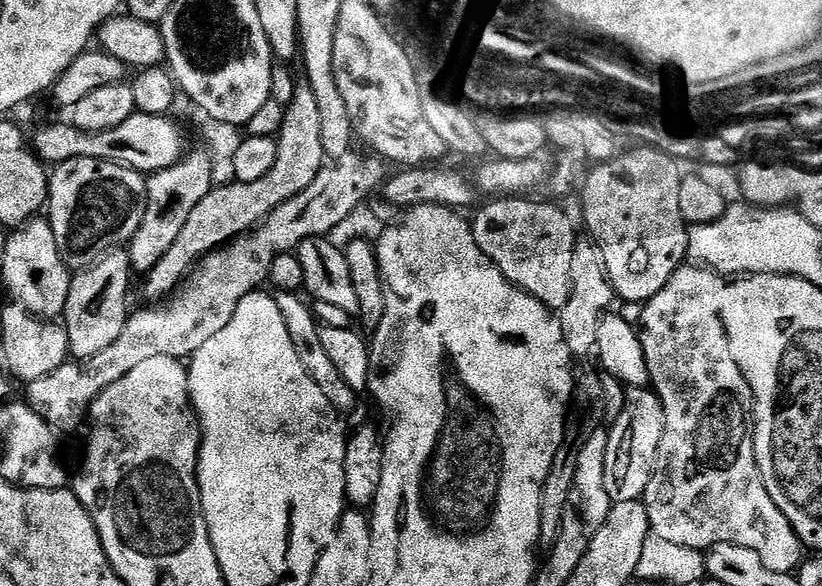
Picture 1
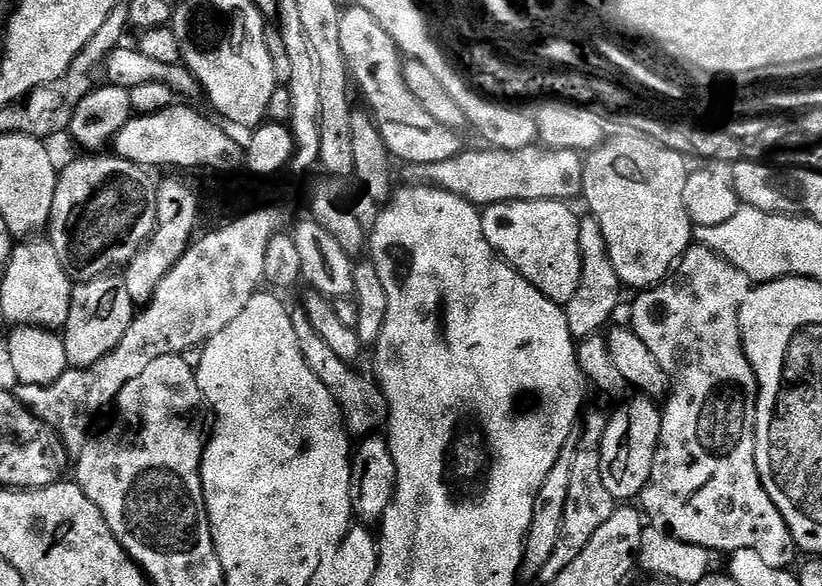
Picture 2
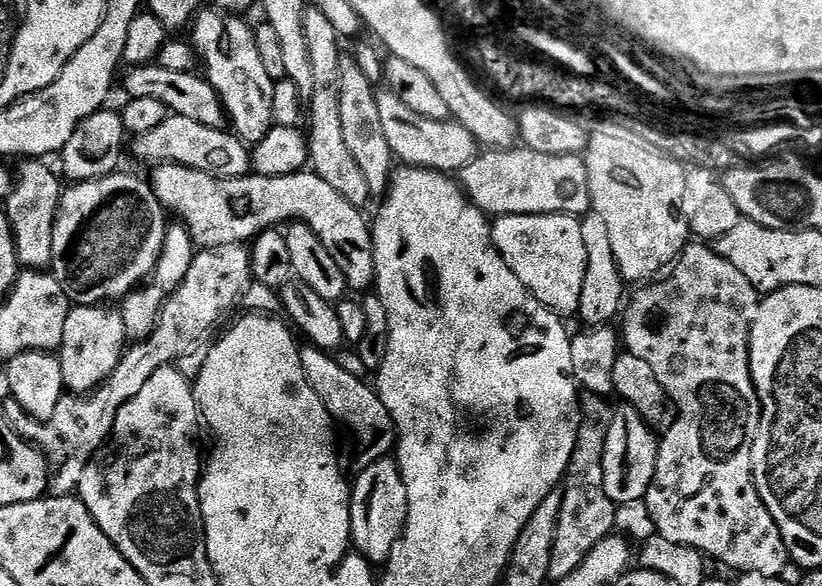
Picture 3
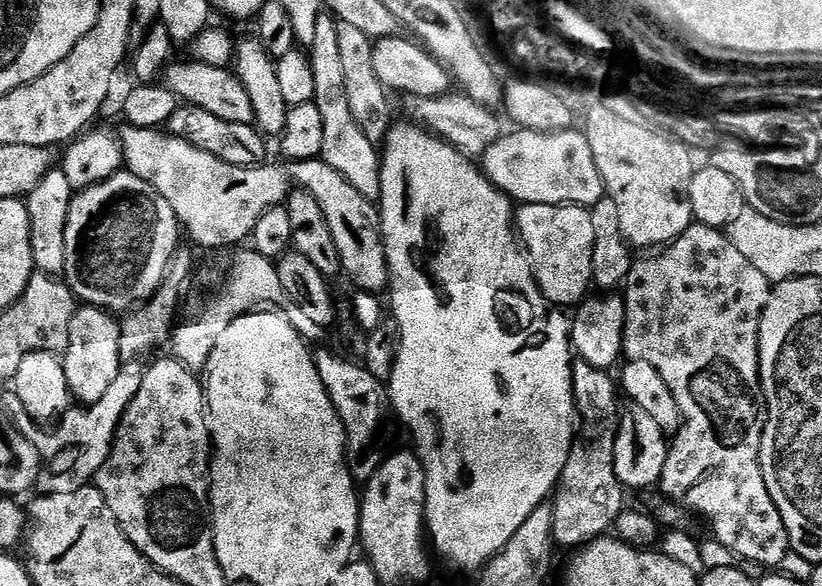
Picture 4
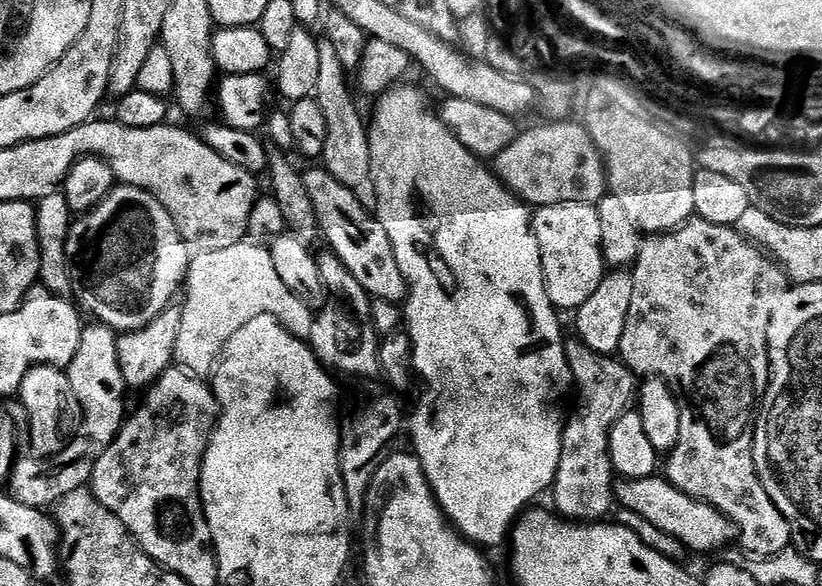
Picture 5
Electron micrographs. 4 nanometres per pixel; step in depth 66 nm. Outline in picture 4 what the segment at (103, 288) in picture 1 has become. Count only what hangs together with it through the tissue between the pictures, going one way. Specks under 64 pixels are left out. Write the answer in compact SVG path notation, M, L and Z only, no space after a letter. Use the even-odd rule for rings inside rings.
M77 307L70 322L69 345L63 353L64 373L73 397L85 405L91 405L106 394L110 384L118 377L122 367L120 359L121 321L103 308Z

